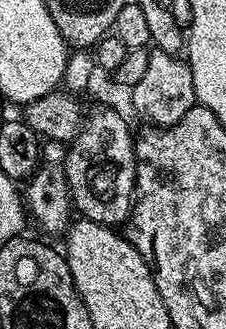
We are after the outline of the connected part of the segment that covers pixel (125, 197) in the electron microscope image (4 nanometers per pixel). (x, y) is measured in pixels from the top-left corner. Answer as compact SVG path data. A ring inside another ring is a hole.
M98 108L83 119L82 127L69 141L65 163L70 198L81 219L111 226L125 225L130 219L138 165L135 143L125 118L114 108Z

